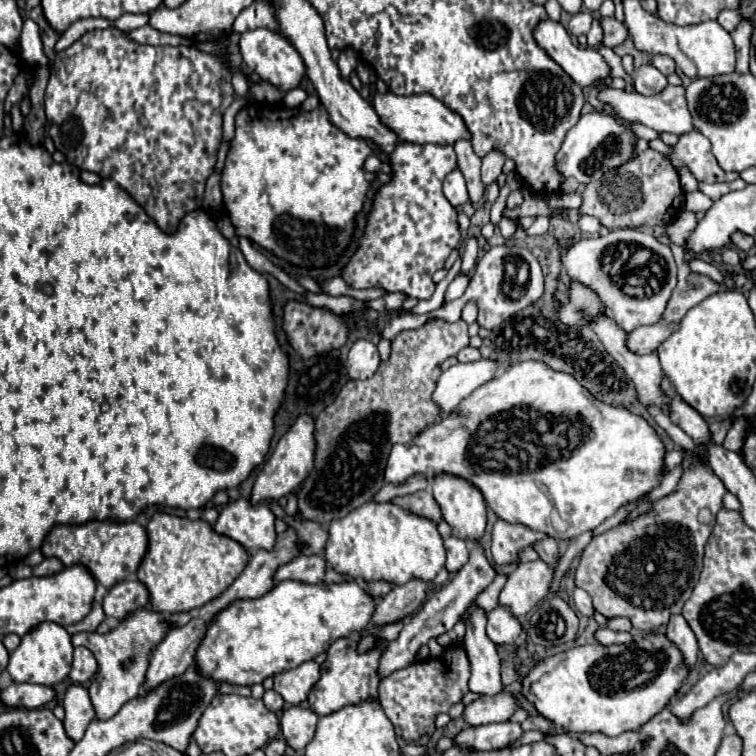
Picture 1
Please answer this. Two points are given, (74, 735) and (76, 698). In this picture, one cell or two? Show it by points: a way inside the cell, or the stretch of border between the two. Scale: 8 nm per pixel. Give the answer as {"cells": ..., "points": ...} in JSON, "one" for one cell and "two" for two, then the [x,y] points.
{"cells":"one","points":[[75,717]]}

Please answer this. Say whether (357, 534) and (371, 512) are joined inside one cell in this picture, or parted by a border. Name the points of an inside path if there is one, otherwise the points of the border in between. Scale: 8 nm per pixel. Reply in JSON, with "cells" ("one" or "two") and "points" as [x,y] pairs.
{"cells":"one","points":[[363,528]]}

